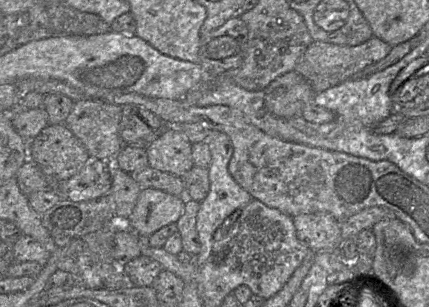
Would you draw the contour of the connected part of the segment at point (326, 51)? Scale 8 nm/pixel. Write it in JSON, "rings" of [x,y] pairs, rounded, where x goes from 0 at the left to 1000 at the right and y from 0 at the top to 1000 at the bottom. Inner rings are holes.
{"rings":[[[874,117],[832,150],[730,134],[692,202],[685,231],[704,244],[725,274],[730,293],[744,303],[797,274],[853,218],[888,199],[914,156],[911,147]]]}

